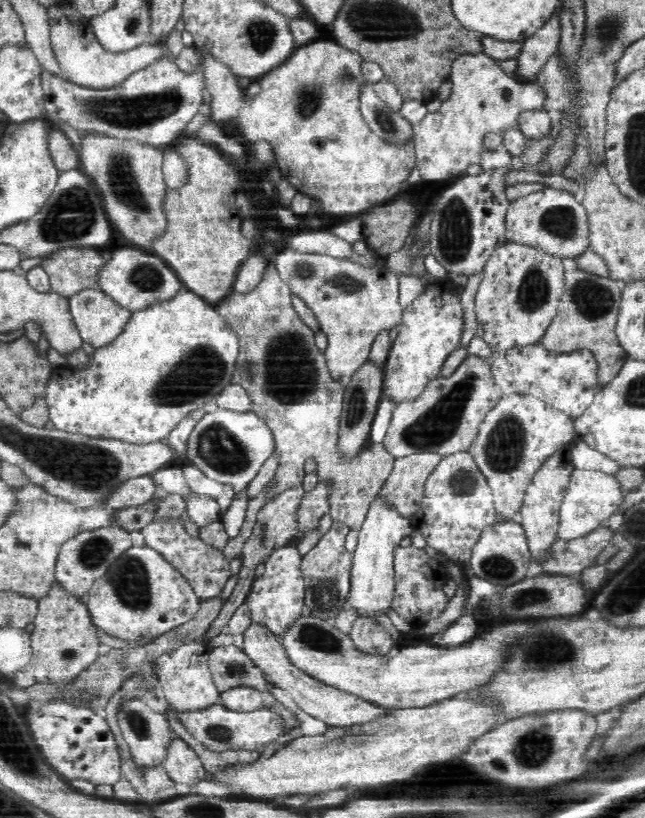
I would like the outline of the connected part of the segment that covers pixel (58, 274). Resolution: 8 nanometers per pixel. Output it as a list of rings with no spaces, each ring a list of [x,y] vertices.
[[[96,247],[66,248],[42,256],[40,266],[49,274],[51,290],[70,299],[86,288],[98,288],[99,273],[109,255]]]

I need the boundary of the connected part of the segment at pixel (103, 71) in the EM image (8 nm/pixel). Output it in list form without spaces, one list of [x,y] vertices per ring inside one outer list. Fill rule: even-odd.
[[[60,5],[47,8],[51,47],[57,64],[61,68],[62,76],[79,86],[92,89],[116,87],[123,84],[124,80],[127,80],[131,75],[135,75],[136,71],[143,71],[144,68],[150,67],[157,60],[171,56],[166,47],[166,41],[159,41],[154,45],[144,43],[122,52],[109,51],[93,36],[92,27],[88,27],[87,22],[72,24],[61,8]]]

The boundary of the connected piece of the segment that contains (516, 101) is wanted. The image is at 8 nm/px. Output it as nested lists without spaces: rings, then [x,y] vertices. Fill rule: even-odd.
[[[468,53],[460,55],[451,66],[452,94],[448,100],[442,101],[437,112],[428,112],[417,125],[413,125],[413,140],[415,146],[415,161],[422,174],[422,180],[448,181],[450,176],[458,172],[466,172],[472,164],[480,162],[481,154],[486,150],[484,137],[493,132],[504,132],[506,129],[518,128],[518,117],[521,112],[544,110],[545,93],[534,81],[522,81],[518,77],[510,77],[486,53]]]

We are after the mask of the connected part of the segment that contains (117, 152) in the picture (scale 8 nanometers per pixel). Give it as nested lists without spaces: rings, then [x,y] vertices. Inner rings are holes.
[[[91,135],[90,138],[80,136],[80,168],[86,173],[101,195],[105,205],[105,214],[109,223],[124,238],[124,242],[146,251],[152,250],[152,242],[167,232],[167,218],[164,215],[164,198],[166,198],[166,177],[163,175],[163,152],[150,147],[149,144],[127,142],[118,139],[105,138],[105,135]]]

